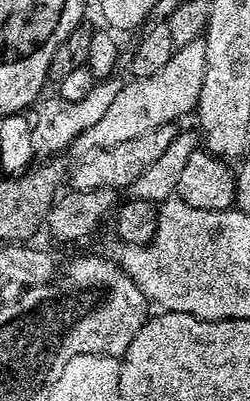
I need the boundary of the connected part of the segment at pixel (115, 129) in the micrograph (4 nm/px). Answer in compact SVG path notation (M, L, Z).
M202 37L188 41L188 45L177 48L174 55L168 61L168 65L164 65L156 73L152 73L150 79L131 78L130 83L122 83L116 93L116 101L112 101L108 113L104 113L104 117L100 117L100 121L96 121L96 125L92 130L87 131L84 136L84 142L90 146L90 149L105 149L107 147L115 147L118 143L124 141L132 141L136 137L140 137L149 131L155 131L160 125L165 123L174 123L178 121L181 115L186 115L195 110L198 98L200 97L200 89L205 69L205 41Z

